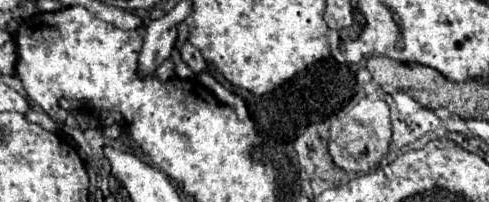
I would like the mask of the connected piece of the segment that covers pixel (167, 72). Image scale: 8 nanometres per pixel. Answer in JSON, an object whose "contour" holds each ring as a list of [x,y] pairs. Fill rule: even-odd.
{"contour":[[[171,58],[165,60],[165,62],[159,66],[159,70],[157,70],[157,78],[159,78],[161,82],[167,82],[167,80],[175,78],[175,64],[173,64]]]}

